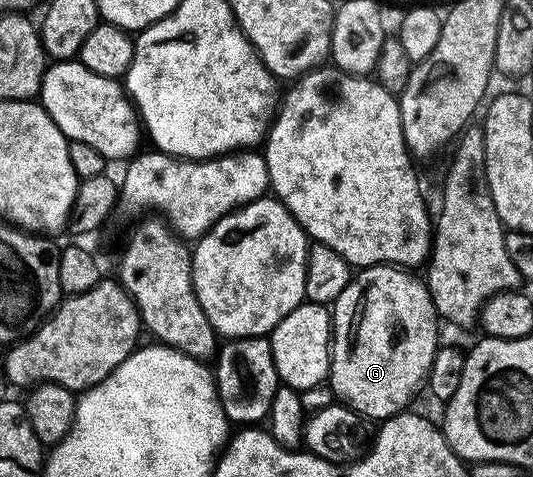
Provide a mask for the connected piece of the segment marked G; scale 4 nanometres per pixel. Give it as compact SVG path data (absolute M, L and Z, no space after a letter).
M374 264L370 268L365 268L353 279L352 283L346 286L346 290L342 290L342 294L331 305L330 312L332 318L332 343L330 345L330 387L334 393L335 399L339 403L349 407L353 412L360 415L361 418L368 416L375 422L383 422L389 416L397 416L400 412L405 411L409 407L412 399L421 388L425 387L428 379L428 371L434 362L434 354L436 353L437 333L438 333L438 317L436 307L432 301L431 294L428 293L428 285L423 279L420 280L416 276L411 276L411 271L405 270L403 267L394 264Z

